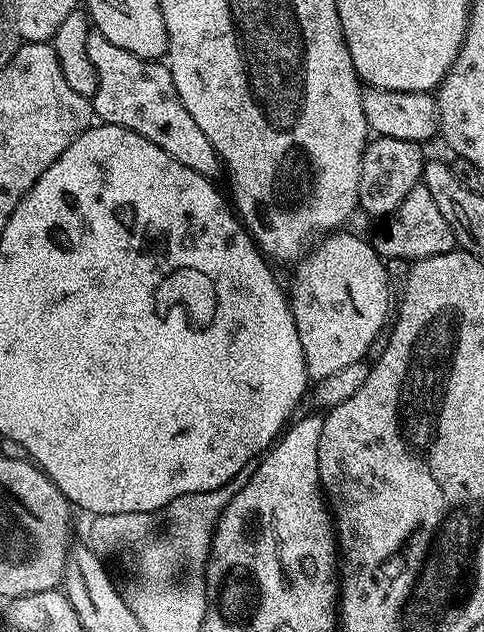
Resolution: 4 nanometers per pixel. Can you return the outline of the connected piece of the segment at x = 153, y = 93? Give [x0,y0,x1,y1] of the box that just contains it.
[86,31,221,179]

